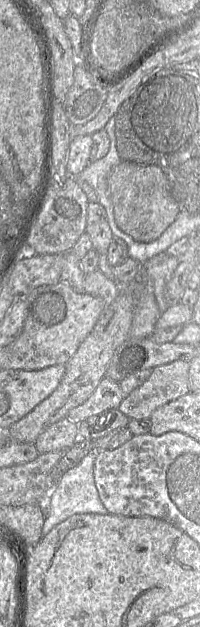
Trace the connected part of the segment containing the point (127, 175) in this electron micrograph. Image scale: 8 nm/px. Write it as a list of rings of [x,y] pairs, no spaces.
[[[121,161],[109,173],[108,186],[117,224],[137,241],[151,242],[158,239],[180,212],[168,180],[158,165]]]

